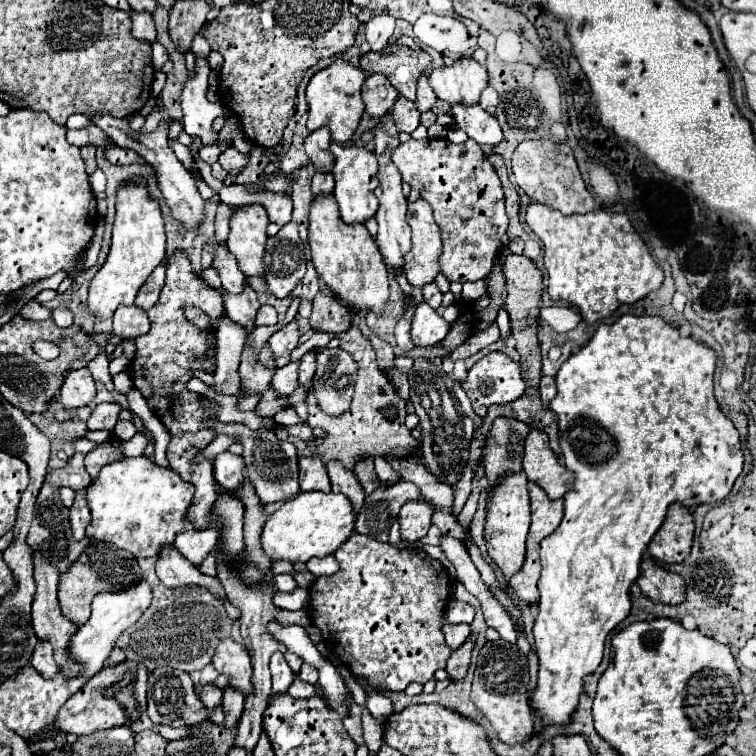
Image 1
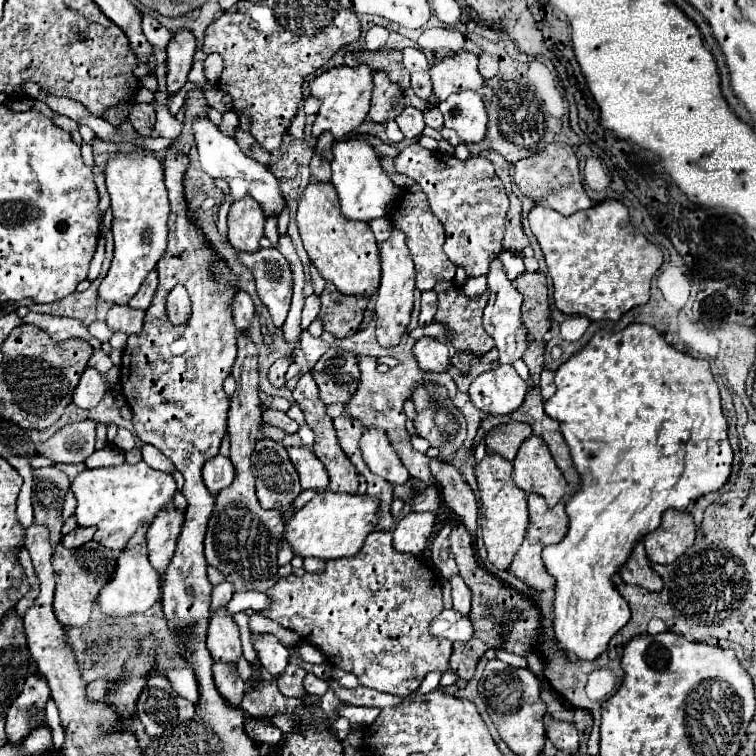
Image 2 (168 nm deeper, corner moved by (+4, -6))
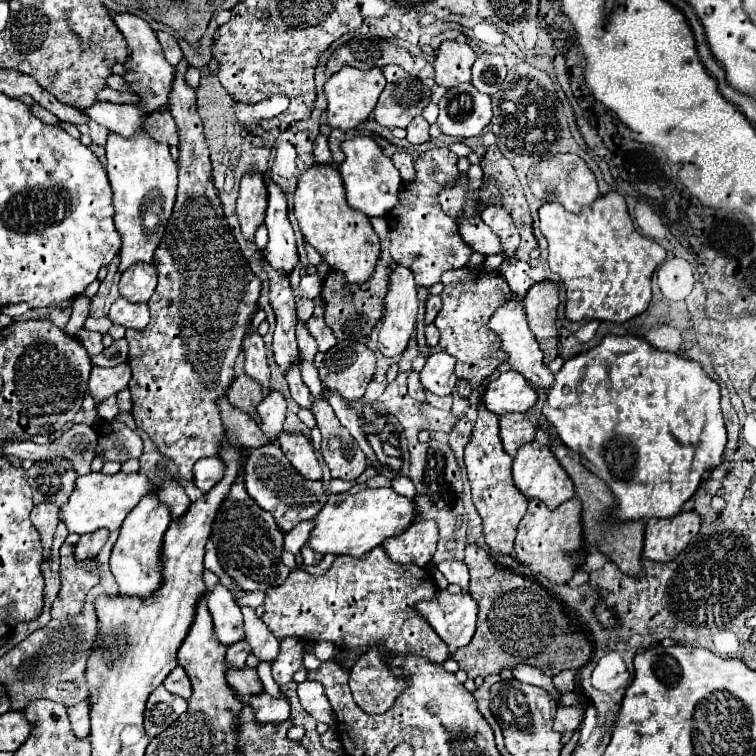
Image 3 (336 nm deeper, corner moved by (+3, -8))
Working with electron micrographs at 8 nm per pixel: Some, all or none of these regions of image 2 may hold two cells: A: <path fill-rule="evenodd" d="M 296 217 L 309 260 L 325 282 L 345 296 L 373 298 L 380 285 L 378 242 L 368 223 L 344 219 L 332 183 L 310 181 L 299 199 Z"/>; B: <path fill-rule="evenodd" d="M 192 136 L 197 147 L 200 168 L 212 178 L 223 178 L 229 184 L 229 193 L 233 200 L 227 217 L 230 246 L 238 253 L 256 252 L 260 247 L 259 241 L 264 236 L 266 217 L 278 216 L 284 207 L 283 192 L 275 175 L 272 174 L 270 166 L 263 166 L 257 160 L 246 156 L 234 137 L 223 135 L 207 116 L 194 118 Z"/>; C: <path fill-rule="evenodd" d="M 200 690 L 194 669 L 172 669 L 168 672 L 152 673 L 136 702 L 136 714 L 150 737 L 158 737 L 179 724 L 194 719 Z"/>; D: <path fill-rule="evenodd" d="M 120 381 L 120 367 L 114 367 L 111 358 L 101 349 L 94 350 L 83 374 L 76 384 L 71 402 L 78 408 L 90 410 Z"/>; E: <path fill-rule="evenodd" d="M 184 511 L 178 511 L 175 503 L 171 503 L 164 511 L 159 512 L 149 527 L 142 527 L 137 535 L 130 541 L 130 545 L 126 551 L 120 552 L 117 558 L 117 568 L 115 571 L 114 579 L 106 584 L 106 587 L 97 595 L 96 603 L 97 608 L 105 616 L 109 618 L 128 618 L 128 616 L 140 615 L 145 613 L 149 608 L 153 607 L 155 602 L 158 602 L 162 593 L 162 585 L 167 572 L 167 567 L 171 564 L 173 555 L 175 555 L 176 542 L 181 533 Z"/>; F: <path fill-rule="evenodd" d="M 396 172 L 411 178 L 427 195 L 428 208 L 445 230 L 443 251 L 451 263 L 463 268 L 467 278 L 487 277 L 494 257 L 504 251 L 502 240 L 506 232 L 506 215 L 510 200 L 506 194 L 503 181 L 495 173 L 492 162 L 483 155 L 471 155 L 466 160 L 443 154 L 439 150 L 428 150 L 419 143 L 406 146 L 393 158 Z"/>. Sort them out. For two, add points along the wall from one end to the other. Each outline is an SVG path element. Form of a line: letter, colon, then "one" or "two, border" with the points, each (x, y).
A: one
B: two, border (233, 202), (240, 197), (249, 195), (261, 206), (266, 216)
C: two, border (163, 675), (180, 695), (183, 695), (195, 705)
D: two, border (88, 367), (93, 367), (103, 374), (113, 367)
E: two, border (148, 527), (145, 531), (148, 562), (162, 582)
F: one

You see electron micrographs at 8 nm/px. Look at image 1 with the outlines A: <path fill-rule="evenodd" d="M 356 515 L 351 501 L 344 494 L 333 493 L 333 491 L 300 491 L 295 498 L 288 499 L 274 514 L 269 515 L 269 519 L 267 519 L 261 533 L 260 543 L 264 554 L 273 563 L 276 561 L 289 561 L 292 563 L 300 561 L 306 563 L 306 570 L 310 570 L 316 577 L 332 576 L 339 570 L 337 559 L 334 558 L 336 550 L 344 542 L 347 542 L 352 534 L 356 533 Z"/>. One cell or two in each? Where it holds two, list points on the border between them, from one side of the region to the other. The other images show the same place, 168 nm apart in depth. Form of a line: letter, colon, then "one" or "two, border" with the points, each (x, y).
A: two, border (333, 555), (314, 556), (306, 563)

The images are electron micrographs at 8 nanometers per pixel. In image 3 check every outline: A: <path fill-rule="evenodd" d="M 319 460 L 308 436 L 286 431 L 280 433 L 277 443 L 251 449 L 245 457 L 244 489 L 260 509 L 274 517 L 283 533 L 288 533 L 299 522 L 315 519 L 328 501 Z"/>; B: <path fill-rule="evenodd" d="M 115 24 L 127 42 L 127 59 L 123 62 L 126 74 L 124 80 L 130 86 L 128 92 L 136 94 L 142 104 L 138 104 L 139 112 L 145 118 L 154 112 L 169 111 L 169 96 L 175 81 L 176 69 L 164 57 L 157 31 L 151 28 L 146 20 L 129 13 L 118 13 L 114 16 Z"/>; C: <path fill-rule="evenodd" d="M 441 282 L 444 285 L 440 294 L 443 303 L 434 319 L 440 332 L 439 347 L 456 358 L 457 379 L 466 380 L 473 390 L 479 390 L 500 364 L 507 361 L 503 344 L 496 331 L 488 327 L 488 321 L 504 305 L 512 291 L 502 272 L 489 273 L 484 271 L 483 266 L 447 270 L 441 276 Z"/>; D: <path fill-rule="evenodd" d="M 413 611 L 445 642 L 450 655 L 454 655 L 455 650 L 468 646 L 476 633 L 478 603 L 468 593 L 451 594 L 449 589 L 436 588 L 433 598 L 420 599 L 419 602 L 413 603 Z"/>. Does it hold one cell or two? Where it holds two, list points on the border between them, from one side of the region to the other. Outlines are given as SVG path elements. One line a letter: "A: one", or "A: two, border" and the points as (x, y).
A: two, border (277, 442), (285, 458), (301, 475), (309, 479), (321, 480)
B: one
C: one
D: one

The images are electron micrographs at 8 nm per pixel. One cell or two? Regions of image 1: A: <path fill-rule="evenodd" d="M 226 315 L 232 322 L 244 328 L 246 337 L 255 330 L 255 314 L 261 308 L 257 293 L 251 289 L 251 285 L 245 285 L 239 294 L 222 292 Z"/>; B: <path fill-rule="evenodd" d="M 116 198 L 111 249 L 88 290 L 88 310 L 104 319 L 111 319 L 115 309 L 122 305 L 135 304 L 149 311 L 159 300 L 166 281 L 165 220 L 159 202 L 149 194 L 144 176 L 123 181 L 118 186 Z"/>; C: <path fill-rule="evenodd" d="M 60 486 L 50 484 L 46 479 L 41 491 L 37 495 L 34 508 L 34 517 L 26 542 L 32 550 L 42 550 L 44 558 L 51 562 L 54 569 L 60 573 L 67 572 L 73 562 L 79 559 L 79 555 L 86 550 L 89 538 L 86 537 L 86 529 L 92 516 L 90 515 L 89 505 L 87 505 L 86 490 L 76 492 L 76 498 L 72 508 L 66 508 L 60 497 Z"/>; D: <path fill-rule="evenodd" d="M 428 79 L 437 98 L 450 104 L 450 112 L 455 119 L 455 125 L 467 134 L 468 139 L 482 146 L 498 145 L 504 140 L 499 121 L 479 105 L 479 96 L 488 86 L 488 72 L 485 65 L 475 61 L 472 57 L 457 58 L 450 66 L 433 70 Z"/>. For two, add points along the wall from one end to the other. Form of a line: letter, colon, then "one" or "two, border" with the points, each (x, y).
A: one
B: two, border (164, 262), (161, 262), (144, 280), (136, 292), (133, 300), (134, 303)
C: two, border (70, 509), (68, 519), (71, 534), (77, 540), (86, 537)
D: two, border (478, 103), (466, 105), (456, 102), (450, 104)

